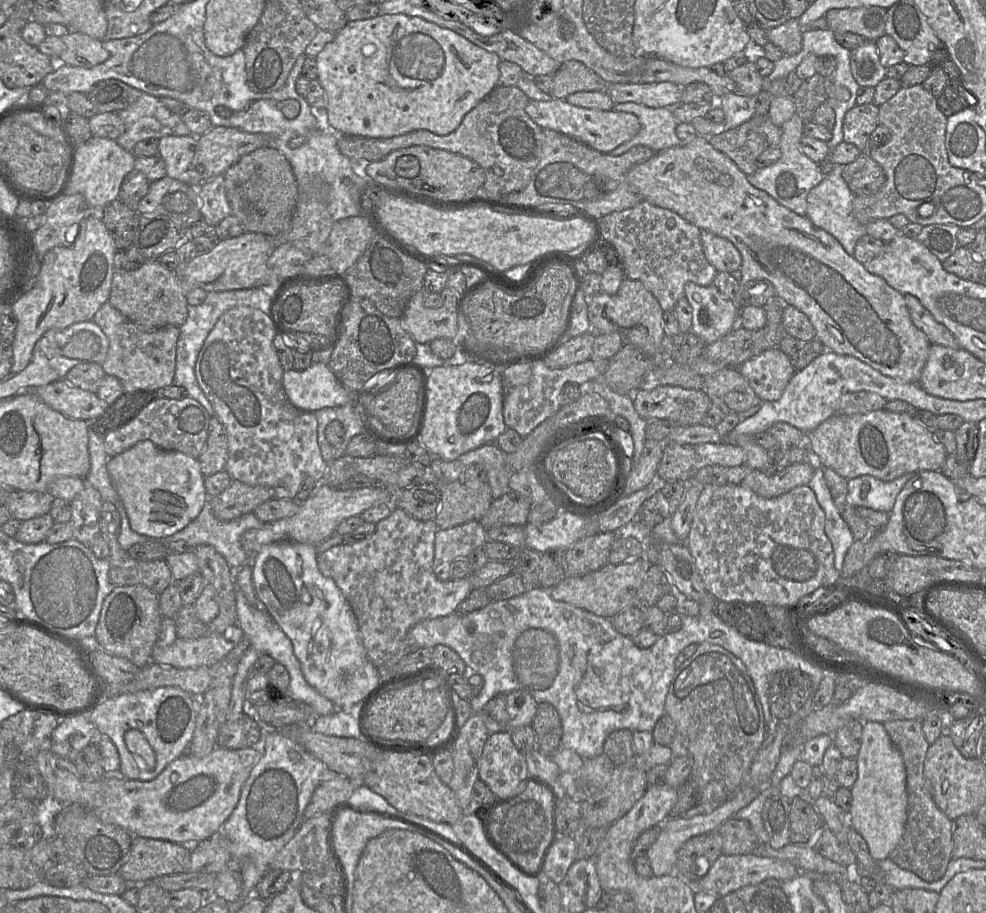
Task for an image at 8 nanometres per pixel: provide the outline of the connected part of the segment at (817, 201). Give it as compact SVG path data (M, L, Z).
M835 165L833 170L825 175L822 181L812 188L807 195L806 217L817 227L834 236L845 251L853 256L857 241L867 234L865 225L853 215L853 200L855 195L848 188L842 176L844 165Z

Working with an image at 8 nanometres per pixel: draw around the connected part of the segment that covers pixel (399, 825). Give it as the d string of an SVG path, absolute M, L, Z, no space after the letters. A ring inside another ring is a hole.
M343 809L336 814L334 825L333 825L333 845L336 856L340 861L340 866L344 872L345 877L345 892L346 889L353 889L354 887L354 876L355 870L362 855L362 852L367 844L367 842L382 834L383 832L390 829L401 829L410 832L416 832L424 835L443 846L450 854L456 859L467 862L466 857L460 856L453 848L439 841L433 834L423 830L419 827L412 825L411 823L404 823L400 821L395 821L388 819L378 813L359 813L351 809Z

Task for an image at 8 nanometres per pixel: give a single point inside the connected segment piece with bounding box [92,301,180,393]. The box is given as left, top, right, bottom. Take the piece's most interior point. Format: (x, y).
(142, 360)

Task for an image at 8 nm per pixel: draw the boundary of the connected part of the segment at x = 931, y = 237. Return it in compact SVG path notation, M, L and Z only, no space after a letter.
M930 224L922 227L916 239L940 261L945 260L957 249L960 227L951 224Z

